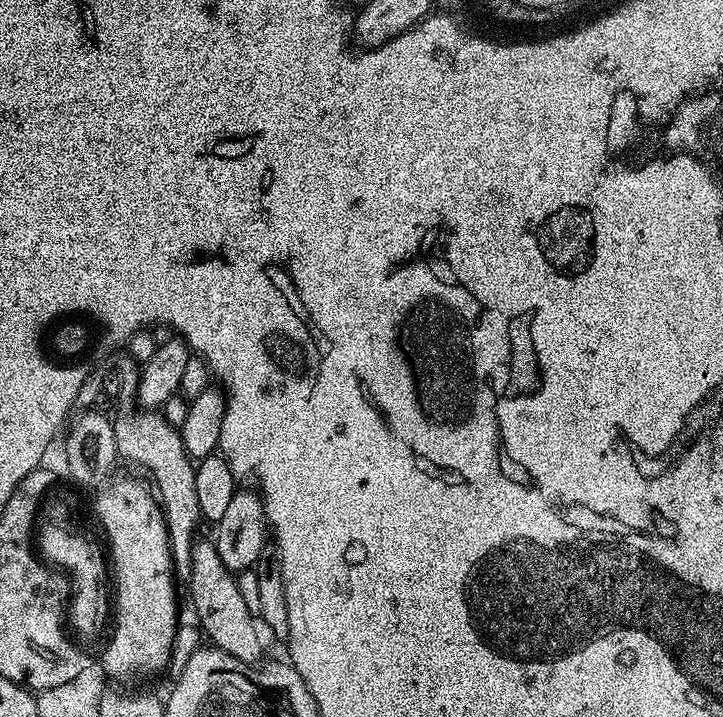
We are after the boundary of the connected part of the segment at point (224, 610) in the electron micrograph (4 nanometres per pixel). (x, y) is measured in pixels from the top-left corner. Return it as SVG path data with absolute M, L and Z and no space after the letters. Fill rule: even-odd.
M197 539L192 546L192 570L186 584L192 587L192 604L196 607L200 628L212 639L209 641L215 647L242 662L256 664L264 652L264 644L260 641L261 629L257 617L246 607L242 593L238 591L236 577L237 573L231 572L226 562L222 562L218 556L218 550L211 539Z

